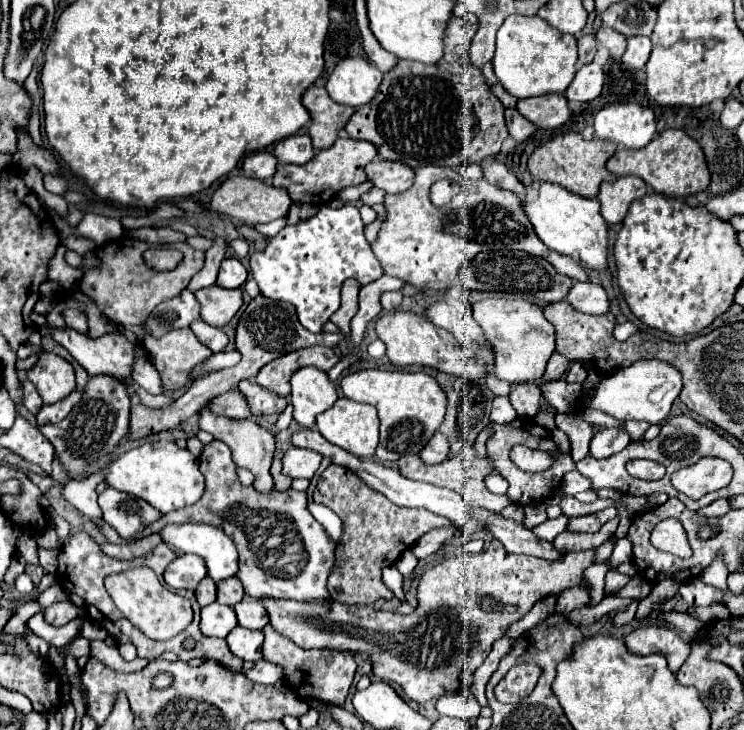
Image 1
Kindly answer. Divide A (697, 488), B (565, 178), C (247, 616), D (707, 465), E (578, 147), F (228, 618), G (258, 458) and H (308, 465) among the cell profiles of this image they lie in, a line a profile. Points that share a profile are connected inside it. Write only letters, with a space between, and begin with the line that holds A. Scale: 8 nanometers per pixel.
A D
B E
C
F
G
H

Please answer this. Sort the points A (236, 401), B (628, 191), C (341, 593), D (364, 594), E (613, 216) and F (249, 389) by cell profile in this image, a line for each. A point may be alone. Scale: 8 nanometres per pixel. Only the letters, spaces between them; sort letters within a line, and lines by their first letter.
A
B E
C D
F

